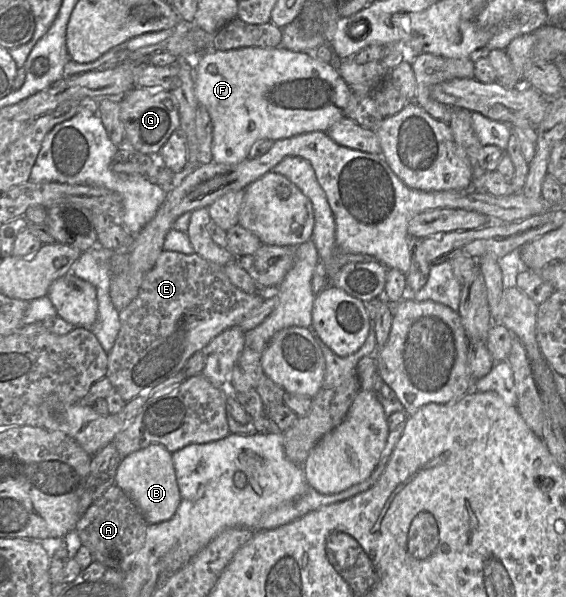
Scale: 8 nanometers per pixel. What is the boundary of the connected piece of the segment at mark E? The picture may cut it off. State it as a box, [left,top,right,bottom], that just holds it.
[107,251,264,403]

